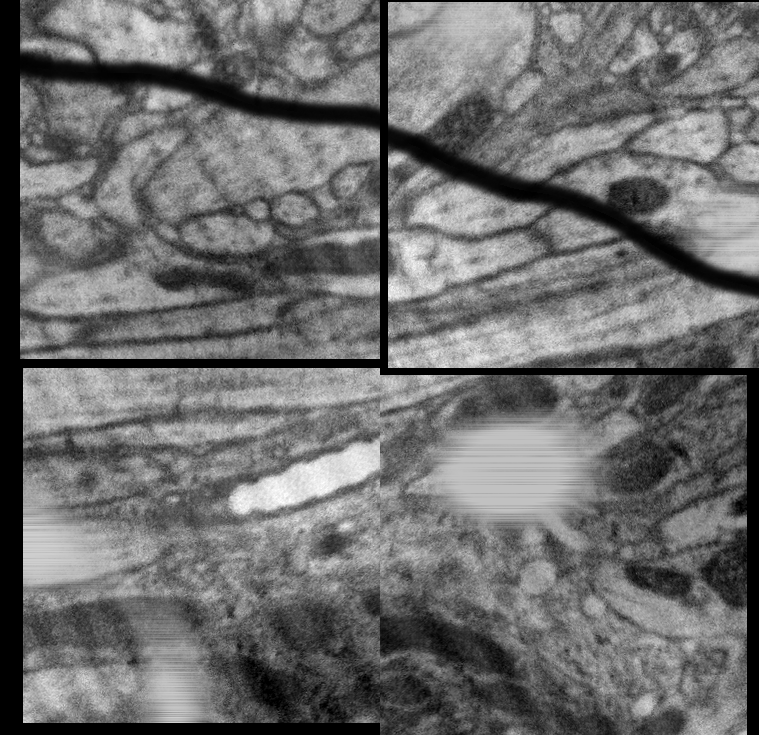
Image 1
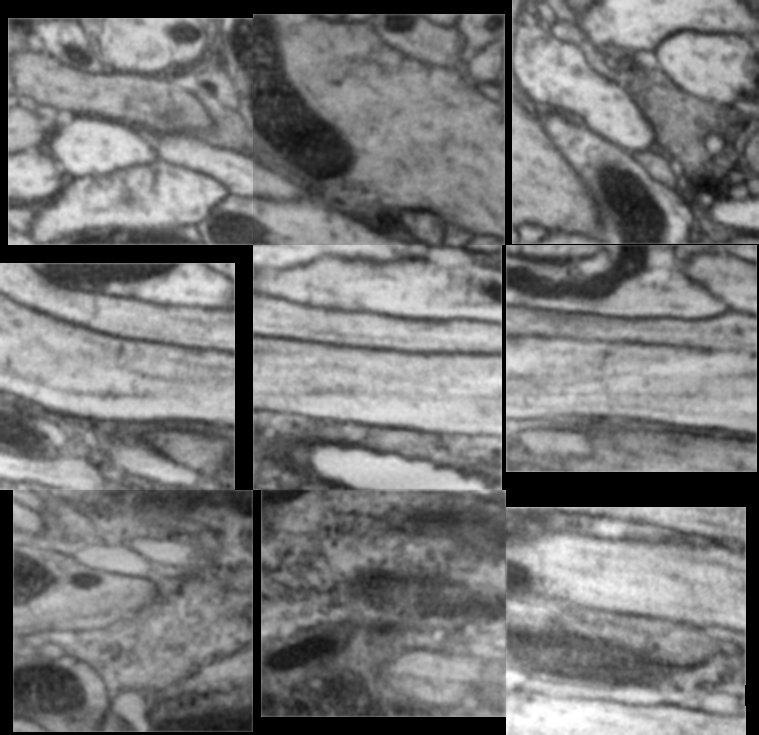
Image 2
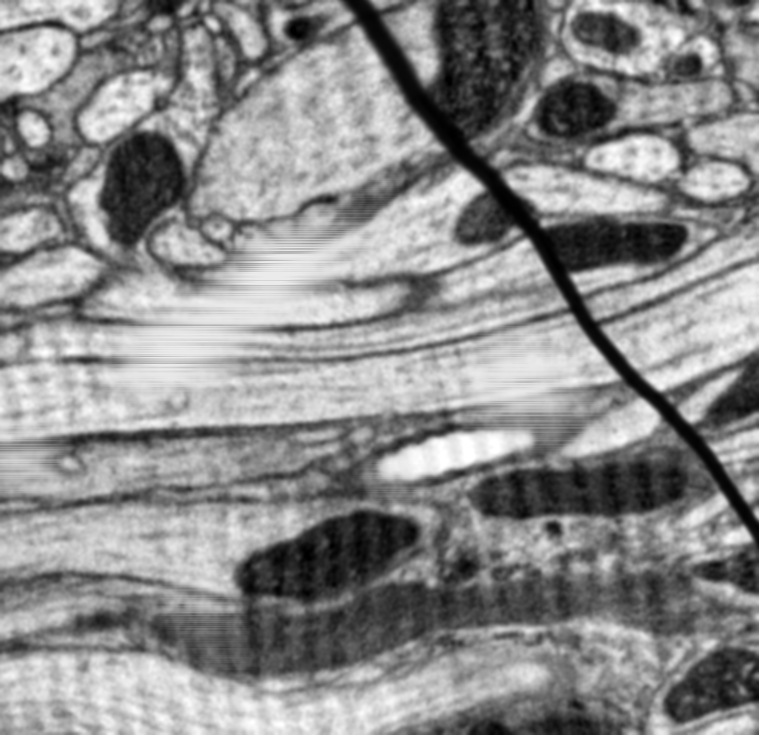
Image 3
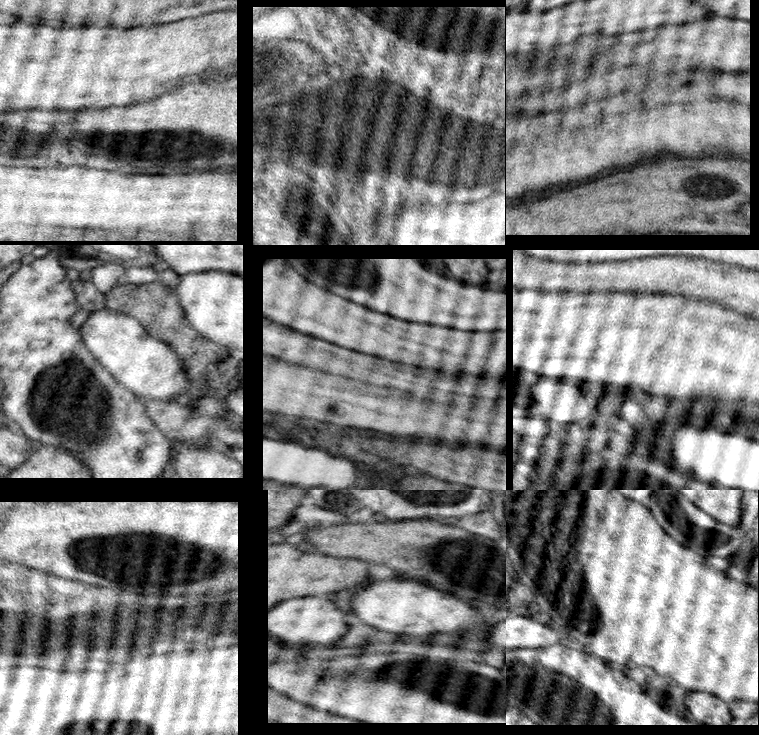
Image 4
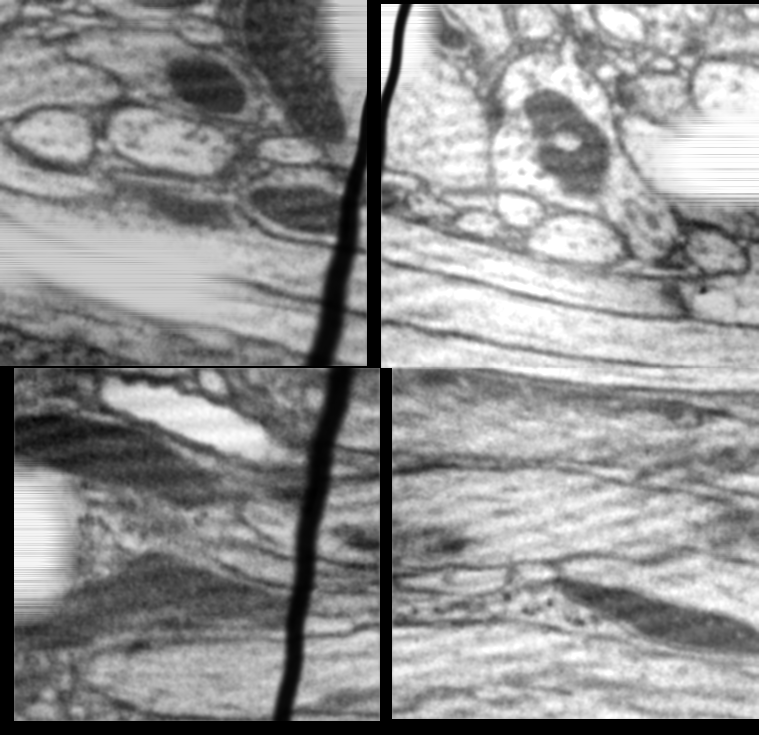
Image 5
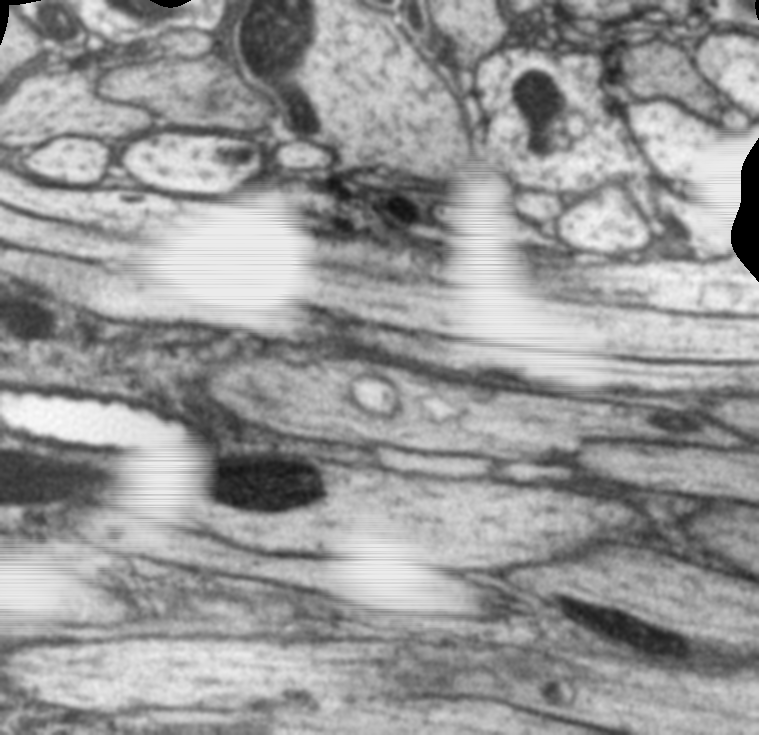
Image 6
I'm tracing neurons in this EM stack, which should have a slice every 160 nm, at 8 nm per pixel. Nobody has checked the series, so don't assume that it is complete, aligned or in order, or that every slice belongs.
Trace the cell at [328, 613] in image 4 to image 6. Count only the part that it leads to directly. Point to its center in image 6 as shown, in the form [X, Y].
[66, 161]

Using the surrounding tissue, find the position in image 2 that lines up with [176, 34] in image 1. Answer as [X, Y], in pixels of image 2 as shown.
[579, 10]

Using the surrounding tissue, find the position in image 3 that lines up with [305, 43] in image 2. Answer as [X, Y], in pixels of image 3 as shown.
[439, 23]

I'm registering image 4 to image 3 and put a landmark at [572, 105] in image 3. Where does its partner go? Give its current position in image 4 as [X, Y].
[472, 556]

